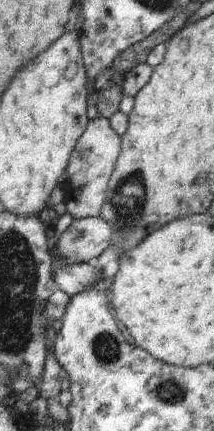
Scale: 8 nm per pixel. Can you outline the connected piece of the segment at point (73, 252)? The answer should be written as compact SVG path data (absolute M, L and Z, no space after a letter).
M73 219L62 237L53 239L51 245L66 263L89 264L105 251L112 233L114 231L104 219Z

